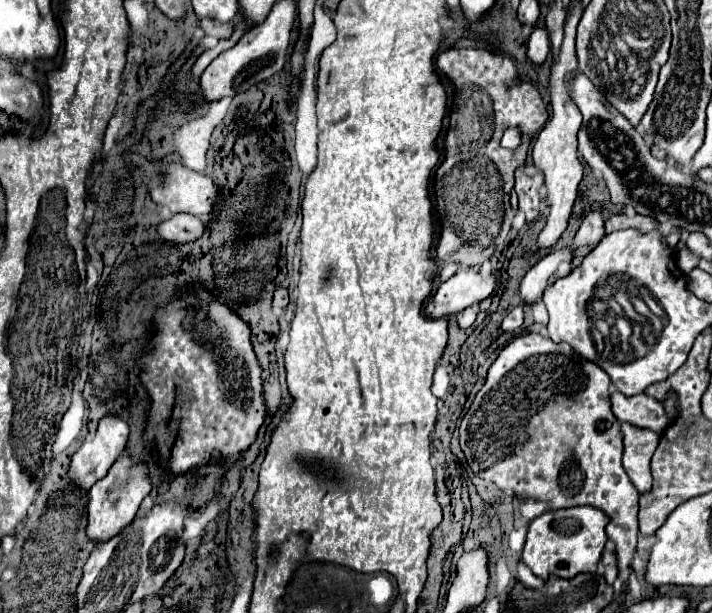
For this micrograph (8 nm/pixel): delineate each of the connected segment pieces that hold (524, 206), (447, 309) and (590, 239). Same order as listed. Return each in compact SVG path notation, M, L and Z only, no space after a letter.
M534 164L518 166L514 172L514 190L520 200L520 210L526 214L526 222L534 222L538 218L538 206L540 206L540 186L544 184L542 172Z
M462 268L450 280L440 284L436 294L426 304L426 314L430 318L442 318L462 312L472 304L480 304L494 290L496 290L494 274L484 278L480 272L472 268Z
M598 210L588 212L580 224L580 230L578 230L574 242L572 242L572 246L574 246L574 262L572 264L578 266L582 256L586 256L590 250L594 250L592 246L598 244L604 238L604 234L606 232L604 232L602 212L598 212Z

